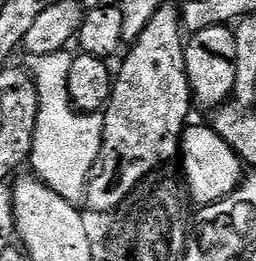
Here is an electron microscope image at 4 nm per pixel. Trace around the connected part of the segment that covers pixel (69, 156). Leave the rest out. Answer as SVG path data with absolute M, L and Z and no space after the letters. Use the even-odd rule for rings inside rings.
M69 50L36 55L29 60L28 70L34 76L36 93L38 94L38 112L36 113L36 133L34 134L34 148L30 150L28 160L33 174L42 182L47 183L64 201L75 205L81 204L86 198L86 186L92 173L92 165L96 165L96 157L100 153L100 145L104 137L104 121L98 113L79 113L70 102L68 93L68 69L72 65L74 55Z

